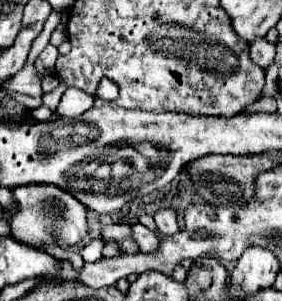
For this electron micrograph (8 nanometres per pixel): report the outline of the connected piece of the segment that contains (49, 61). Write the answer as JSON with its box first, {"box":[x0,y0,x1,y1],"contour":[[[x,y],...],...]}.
{"box":[35,44,59,76],"contour":[[[47,44],[47,46],[45,46],[45,50],[43,50],[43,52],[37,56],[37,60],[35,60],[35,70],[37,70],[41,76],[53,74],[57,56],[59,56],[57,48],[55,48],[55,46],[51,46],[51,44]]]}

